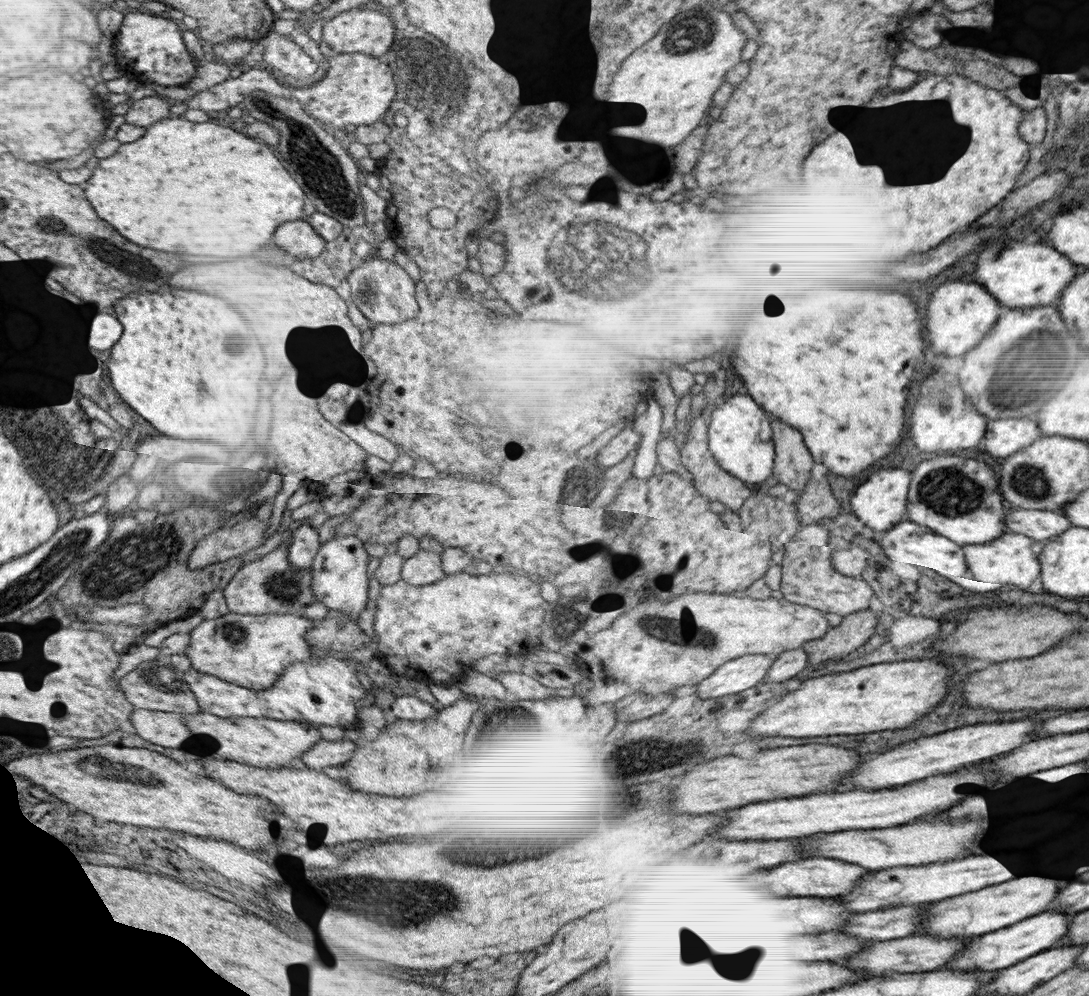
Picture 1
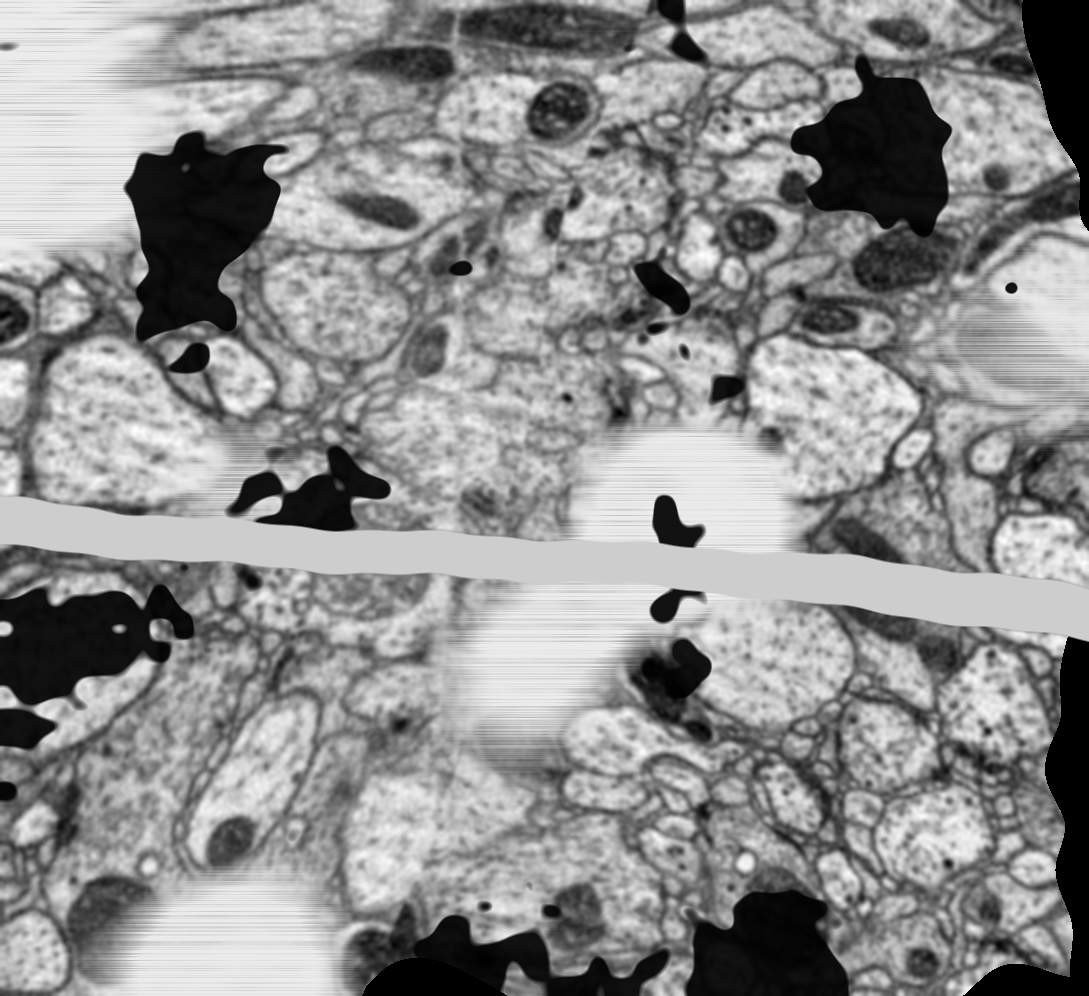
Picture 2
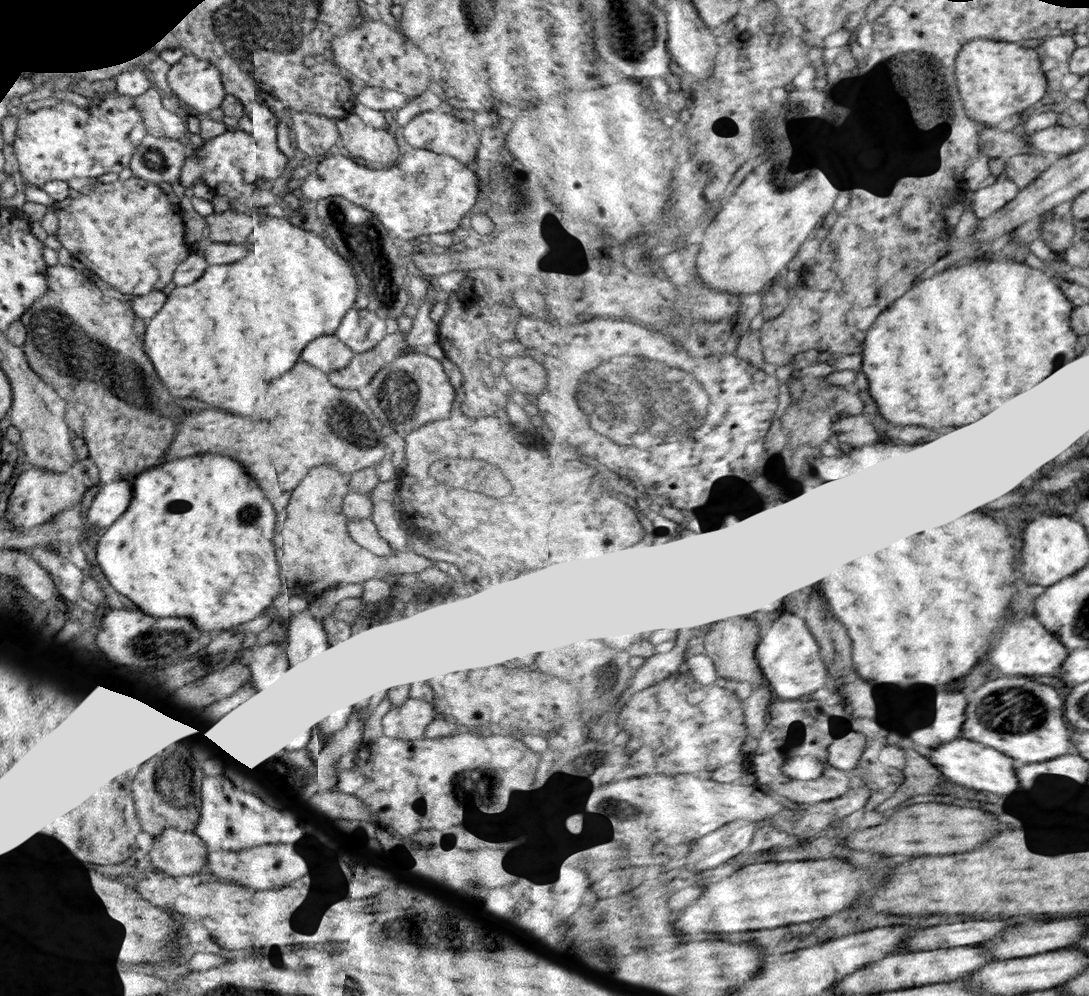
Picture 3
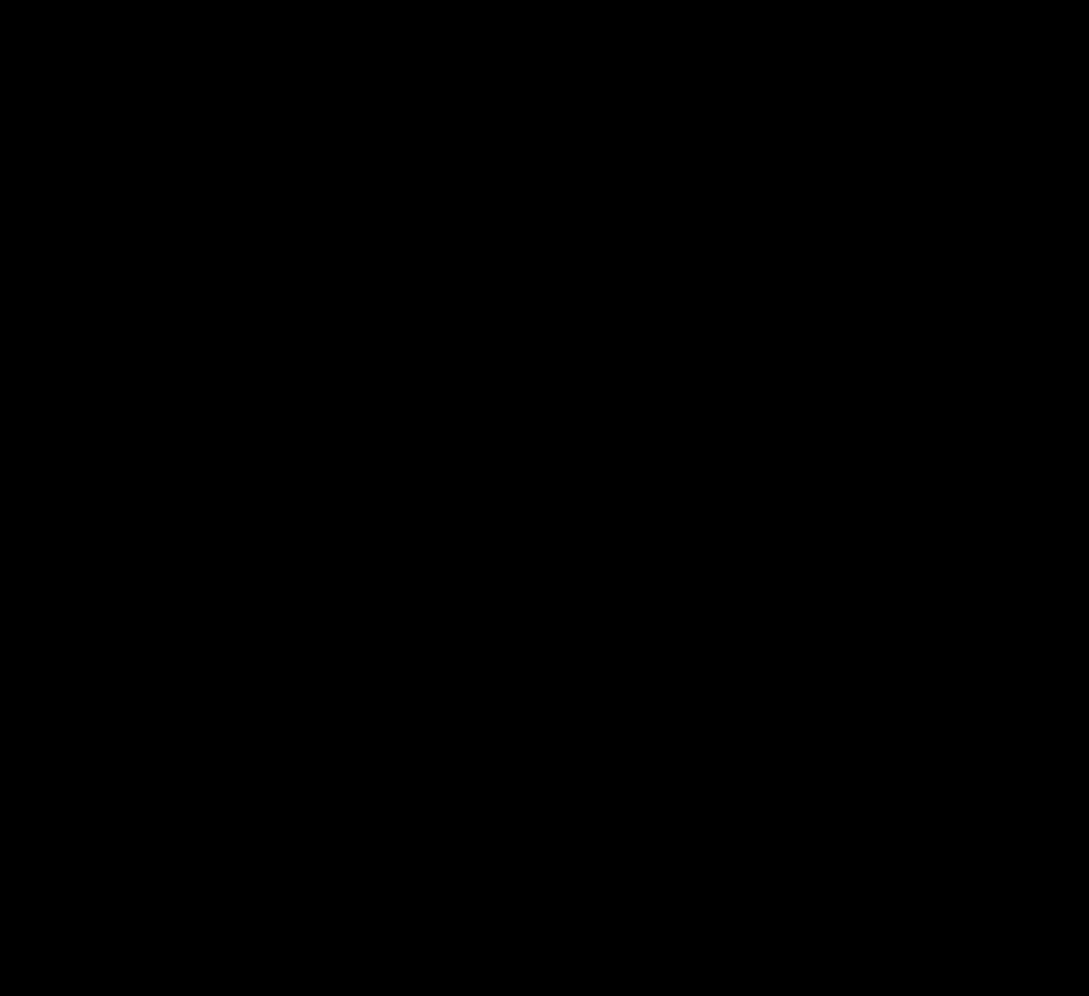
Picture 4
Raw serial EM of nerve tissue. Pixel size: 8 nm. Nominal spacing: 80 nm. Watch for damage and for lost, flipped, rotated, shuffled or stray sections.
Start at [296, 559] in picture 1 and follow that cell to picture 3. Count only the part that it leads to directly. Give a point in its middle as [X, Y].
[268, 665]

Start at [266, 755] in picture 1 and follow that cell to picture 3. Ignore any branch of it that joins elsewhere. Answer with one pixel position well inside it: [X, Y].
[264, 867]

